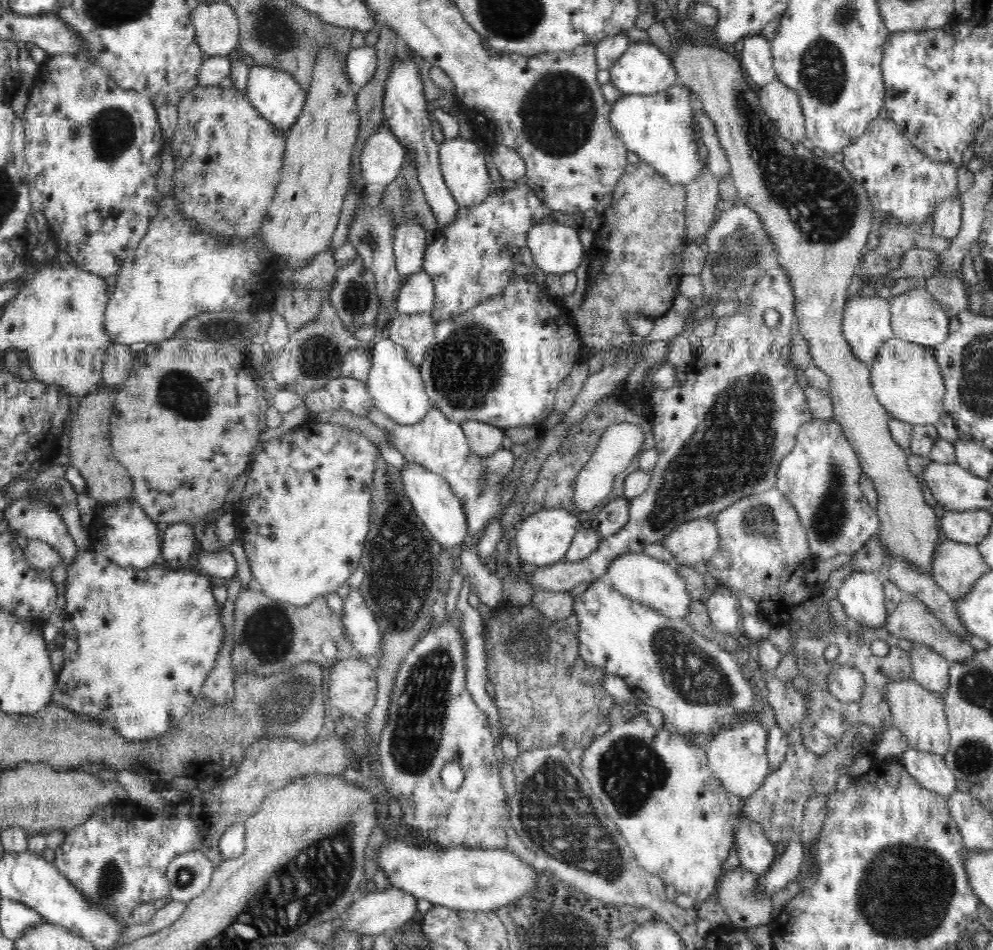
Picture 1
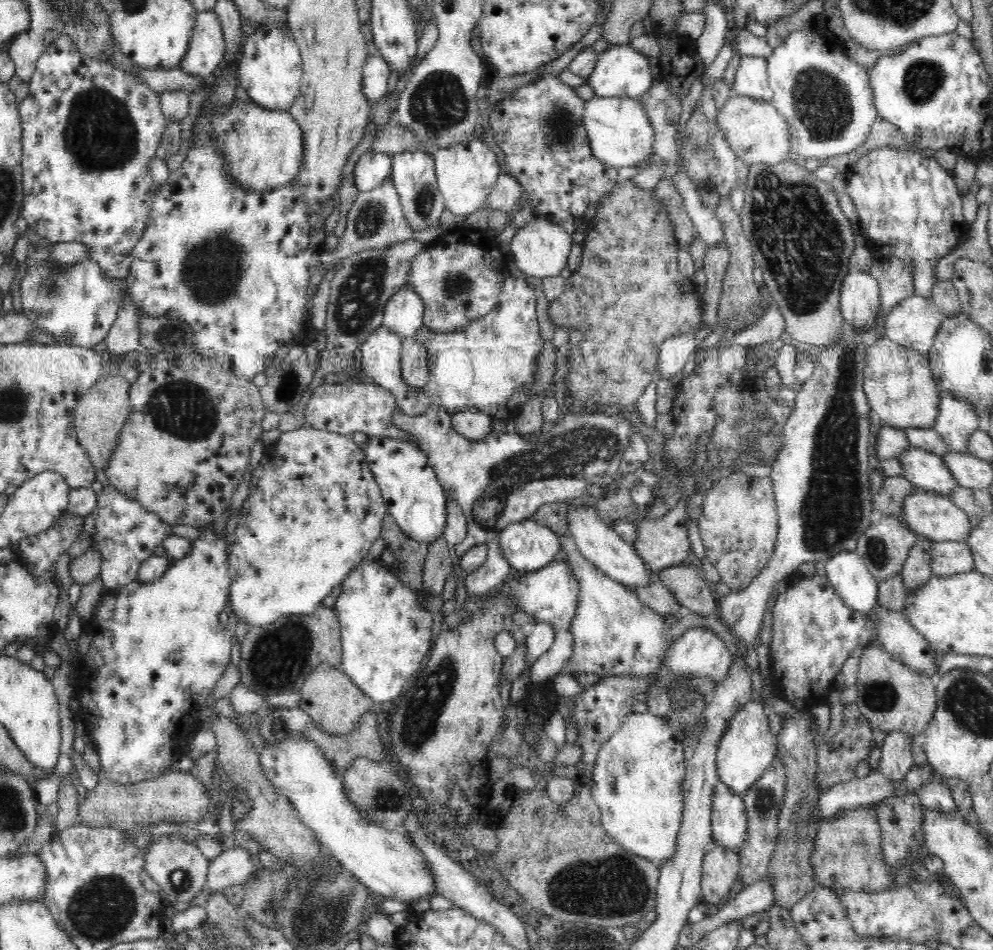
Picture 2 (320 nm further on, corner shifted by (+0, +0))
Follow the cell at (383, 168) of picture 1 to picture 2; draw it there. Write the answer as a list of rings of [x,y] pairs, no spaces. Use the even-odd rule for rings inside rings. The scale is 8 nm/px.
[[[369,150],[355,164],[353,179],[359,192],[379,187],[392,174],[392,156]]]

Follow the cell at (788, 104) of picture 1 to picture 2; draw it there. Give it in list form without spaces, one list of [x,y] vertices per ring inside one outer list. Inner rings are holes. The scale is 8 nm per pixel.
[[[732,95],[717,112],[716,126],[742,165],[782,163],[791,151],[788,123],[771,101]]]

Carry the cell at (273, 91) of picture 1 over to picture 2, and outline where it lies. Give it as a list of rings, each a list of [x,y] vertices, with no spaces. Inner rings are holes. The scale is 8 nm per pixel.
[[[272,23],[259,24],[244,44],[237,76],[252,102],[266,109],[288,111],[298,96],[303,78],[301,53],[289,28]]]

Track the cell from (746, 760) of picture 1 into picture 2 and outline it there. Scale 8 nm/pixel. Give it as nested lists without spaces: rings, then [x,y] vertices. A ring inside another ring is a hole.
[[[750,701],[745,704],[728,723],[726,732],[720,737],[716,749],[716,766],[719,780],[728,785],[732,791],[742,796],[764,772],[771,768],[772,761],[777,758],[777,735],[775,720],[764,712],[764,707],[759,701]]]

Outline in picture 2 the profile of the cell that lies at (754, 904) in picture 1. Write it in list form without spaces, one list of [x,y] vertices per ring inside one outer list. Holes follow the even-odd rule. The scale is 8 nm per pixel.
[[[716,843],[704,855],[701,876],[701,902],[717,908],[726,902],[740,870],[736,851]]]

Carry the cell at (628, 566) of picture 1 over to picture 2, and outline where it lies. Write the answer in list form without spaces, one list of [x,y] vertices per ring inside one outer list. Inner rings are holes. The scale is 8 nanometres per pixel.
[[[574,506],[568,510],[566,523],[568,524],[568,531],[572,535],[570,538],[574,539],[580,554],[592,562],[596,569],[604,572],[606,576],[629,587],[639,587],[650,580],[653,572],[648,569],[646,561],[640,558],[631,543],[620,538],[612,528],[608,528],[608,524],[600,519],[596,508]]]

